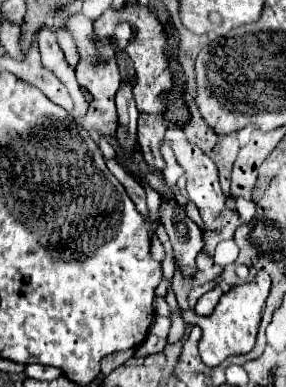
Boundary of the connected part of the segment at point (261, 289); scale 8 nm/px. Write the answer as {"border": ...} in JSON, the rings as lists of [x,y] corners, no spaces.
{"border":[[[258,271],[252,281],[244,285],[236,285],[228,293],[224,293],[212,315],[196,319],[196,325],[202,329],[202,339],[198,349],[202,361],[208,367],[216,367],[226,357],[248,353],[254,347],[260,317],[262,317],[262,305],[268,297],[268,291],[270,291],[270,275],[266,271]]]}

